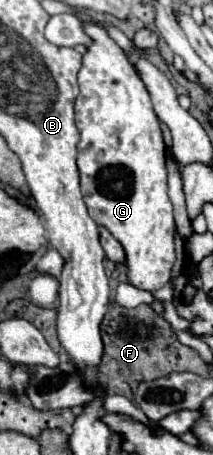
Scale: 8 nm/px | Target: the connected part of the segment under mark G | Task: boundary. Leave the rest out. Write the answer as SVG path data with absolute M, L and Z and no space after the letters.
M84 24L86 34L94 38L84 54L84 62L78 74L80 94L76 98L76 126L80 130L78 142L78 170L82 196L88 206L88 214L98 226L110 230L110 234L122 244L126 252L128 282L138 290L156 292L172 278L172 266L176 262L174 244L174 216L172 202L166 186L166 164L164 164L164 138L160 120L154 114L148 90L130 66L122 48L108 38L106 30L94 24Z

